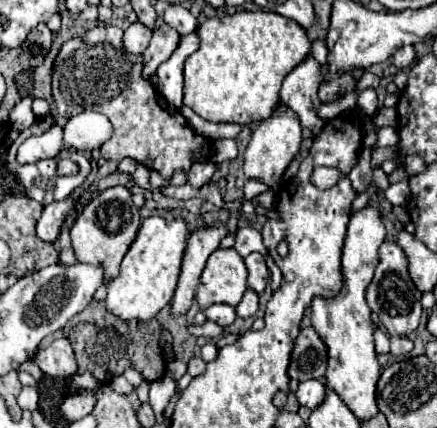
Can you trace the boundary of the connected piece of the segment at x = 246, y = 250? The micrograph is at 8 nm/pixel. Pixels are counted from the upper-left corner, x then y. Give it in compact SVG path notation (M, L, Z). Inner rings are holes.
M252 224L238 228L238 232L236 232L234 238L236 238L234 250L236 250L242 258L246 258L250 252L268 254L268 250L266 250L266 246L264 246L264 242L262 242L262 234L260 234Z

